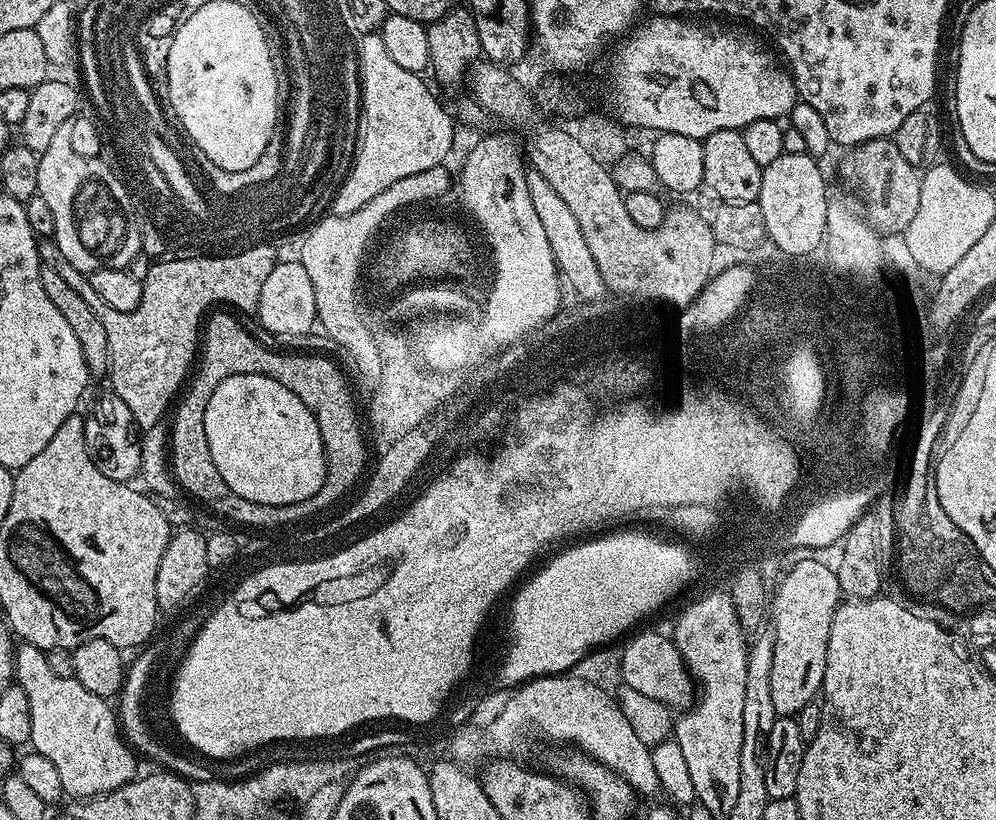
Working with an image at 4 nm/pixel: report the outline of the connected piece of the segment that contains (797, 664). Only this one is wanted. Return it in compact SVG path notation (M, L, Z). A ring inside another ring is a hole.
M804 560L794 565L788 577L781 582L780 589L776 594L774 592L774 607L770 612L770 626L772 622L771 631L774 633L774 667L770 688L777 717L795 717L815 701L812 700L815 696L817 699L821 695L830 622L841 603L842 593L835 571L816 560Z

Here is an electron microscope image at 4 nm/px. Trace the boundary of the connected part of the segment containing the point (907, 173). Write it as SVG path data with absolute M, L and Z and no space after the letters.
M892 138L868 140L865 144L849 147L845 152L848 153L840 160L840 176L860 195L859 203L868 223L880 234L903 234L918 211L922 193L921 169L902 158L902 150L898 150Z

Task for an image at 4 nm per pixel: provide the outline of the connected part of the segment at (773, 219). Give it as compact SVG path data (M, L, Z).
M783 152L770 166L763 168L762 190L760 191L759 206L762 217L765 219L765 230L767 237L777 243L785 255L791 258L797 256L808 256L816 247L821 247L822 239L825 237L828 227L828 184L824 181L824 172L819 168L817 157L809 156L807 152L802 154L790 154Z

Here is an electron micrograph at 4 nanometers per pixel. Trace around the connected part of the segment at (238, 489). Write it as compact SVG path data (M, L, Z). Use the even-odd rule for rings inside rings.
M234 374L218 382L206 406L206 438L210 458L214 458L214 466L218 466L218 474L222 474L222 482L226 482L233 497L282 506L311 498L324 484L326 457L318 422L302 398L286 390L286 386L274 378L262 374Z

